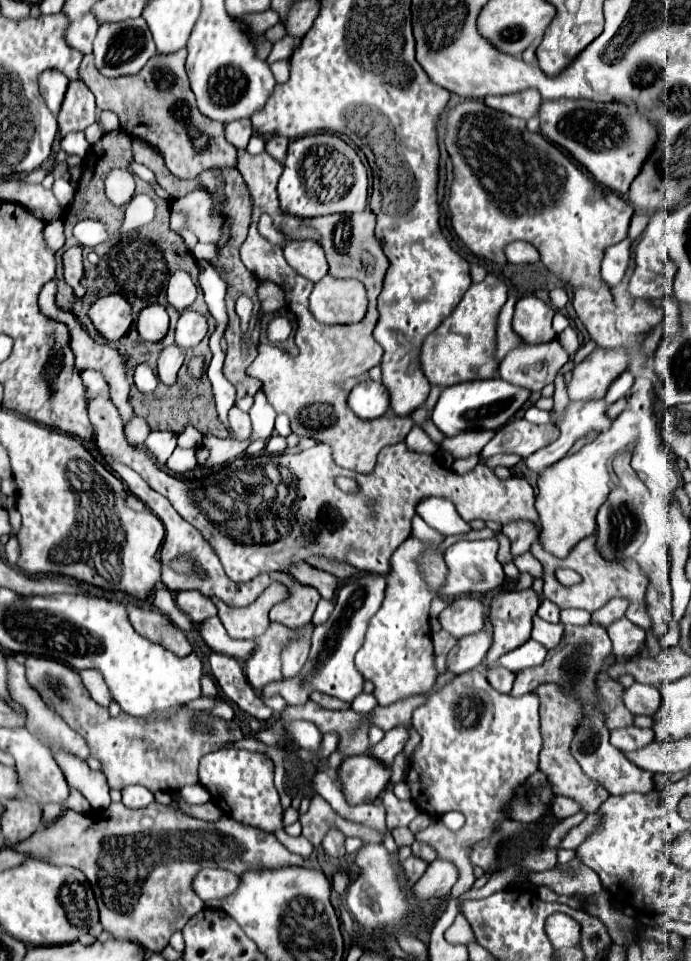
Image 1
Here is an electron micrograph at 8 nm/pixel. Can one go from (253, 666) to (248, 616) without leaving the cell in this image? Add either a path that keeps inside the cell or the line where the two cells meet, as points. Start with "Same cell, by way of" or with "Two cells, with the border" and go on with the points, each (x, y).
Two cells, with the border (254, 640), (256, 637), (263, 635), (267, 631), (267, 628), (269, 627), (269, 622)

